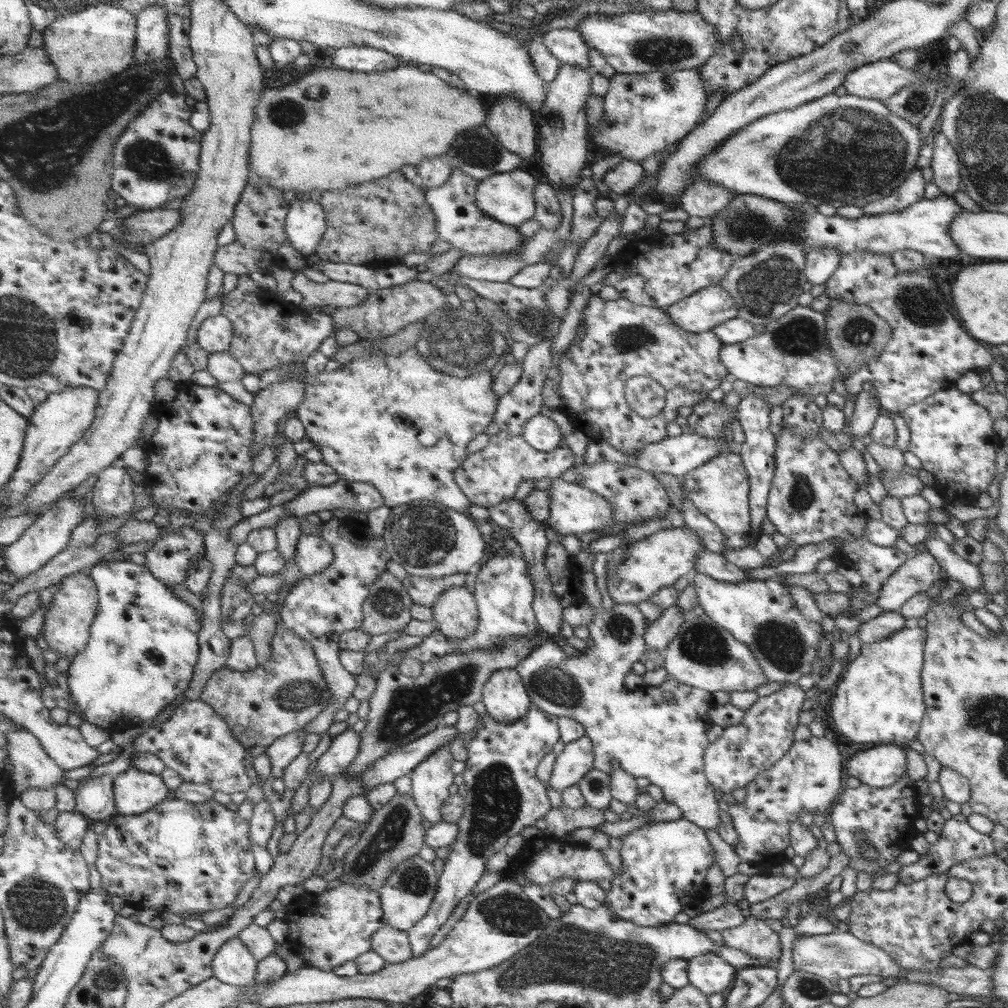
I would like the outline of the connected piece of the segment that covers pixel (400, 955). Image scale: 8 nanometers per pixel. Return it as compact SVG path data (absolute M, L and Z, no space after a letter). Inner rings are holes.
M385 922L385 926L377 930L377 934L373 934L373 950L387 960L387 966L409 962L415 958L409 934L391 926L389 922Z

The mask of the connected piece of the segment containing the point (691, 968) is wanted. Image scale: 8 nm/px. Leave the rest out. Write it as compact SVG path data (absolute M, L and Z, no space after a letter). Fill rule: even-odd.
M701 956L687 962L687 982L703 996L721 994L733 980L735 968L723 962L719 956Z

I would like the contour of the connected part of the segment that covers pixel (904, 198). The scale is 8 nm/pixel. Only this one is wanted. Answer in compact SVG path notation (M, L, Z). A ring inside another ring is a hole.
M913 170L895 190L889 190L887 196L873 200L869 204L865 204L861 208L863 216L875 216L875 214L893 214L893 212L901 212L903 208L911 206L913 202L923 200L923 178L921 178L921 170Z

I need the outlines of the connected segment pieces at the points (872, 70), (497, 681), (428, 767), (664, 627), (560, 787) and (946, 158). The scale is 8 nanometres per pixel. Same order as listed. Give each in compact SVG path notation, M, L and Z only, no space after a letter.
M879 60L879 62L867 62L853 70L849 70L843 76L841 86L847 90L847 94L857 98L873 98L885 102L891 98L897 90L905 88L909 82L913 82L913 70L901 68L891 60Z
M497 670L485 686L483 704L487 714L503 726L519 722L533 708L525 680L517 670Z
M441 750L439 754L423 762L417 770L413 770L409 776L413 780L413 798L431 826L445 820L443 806L451 798L449 786L453 786L451 764L451 750Z
M677 606L663 610L655 622L649 622L645 628L645 634L643 634L643 642L645 642L643 658L639 658L637 666L641 666L645 662L645 656L649 652L657 652L659 656L663 656L665 650L669 648L669 642L679 634L681 624L683 624L683 614Z
M587 736L569 742L555 760L549 788L553 788L553 792L557 794L565 794L567 788L577 786L579 780L589 770L593 770L593 762L595 762L593 744Z
M939 132L931 134L935 146L933 146L933 158L931 158L931 184L937 186L939 194L953 196L959 190L959 156L947 142L947 138Z

